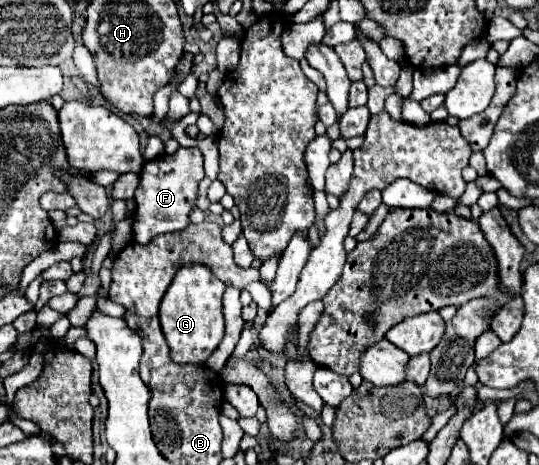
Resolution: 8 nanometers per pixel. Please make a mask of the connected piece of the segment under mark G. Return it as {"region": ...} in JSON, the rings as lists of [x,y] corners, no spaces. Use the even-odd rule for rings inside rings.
{"region":[[[187,264],[177,270],[171,286],[167,288],[161,306],[159,320],[163,336],[169,344],[169,356],[177,364],[205,364],[225,334],[223,322],[223,298],[225,284],[211,274],[203,264]]]}

